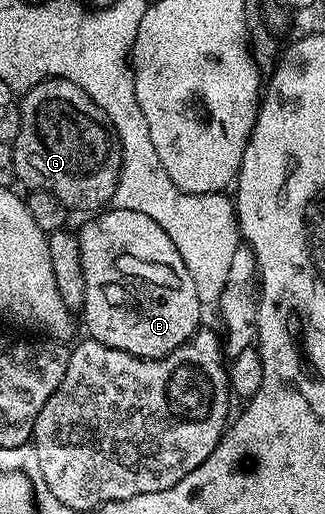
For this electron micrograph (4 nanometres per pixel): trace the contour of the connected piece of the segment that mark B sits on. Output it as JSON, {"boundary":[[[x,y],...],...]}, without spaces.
{"boundary":[[[109,207],[90,217],[93,218],[82,229],[79,229],[77,233],[79,251],[83,259],[83,279],[87,283],[83,316],[85,316],[85,325],[89,328],[88,336],[107,347],[115,347],[119,351],[127,351],[136,357],[166,357],[168,353],[175,351],[183,343],[191,340],[202,324],[201,312],[203,312],[203,306],[199,295],[195,295],[195,282],[191,280],[191,274],[187,272],[187,267],[183,264],[183,255],[179,255],[179,251],[175,251],[175,243],[171,243],[171,238],[167,236],[167,231],[163,231],[163,227],[159,227],[159,223],[155,223],[155,219],[151,219],[148,215],[143,215],[143,211],[127,211],[126,209]]]}

